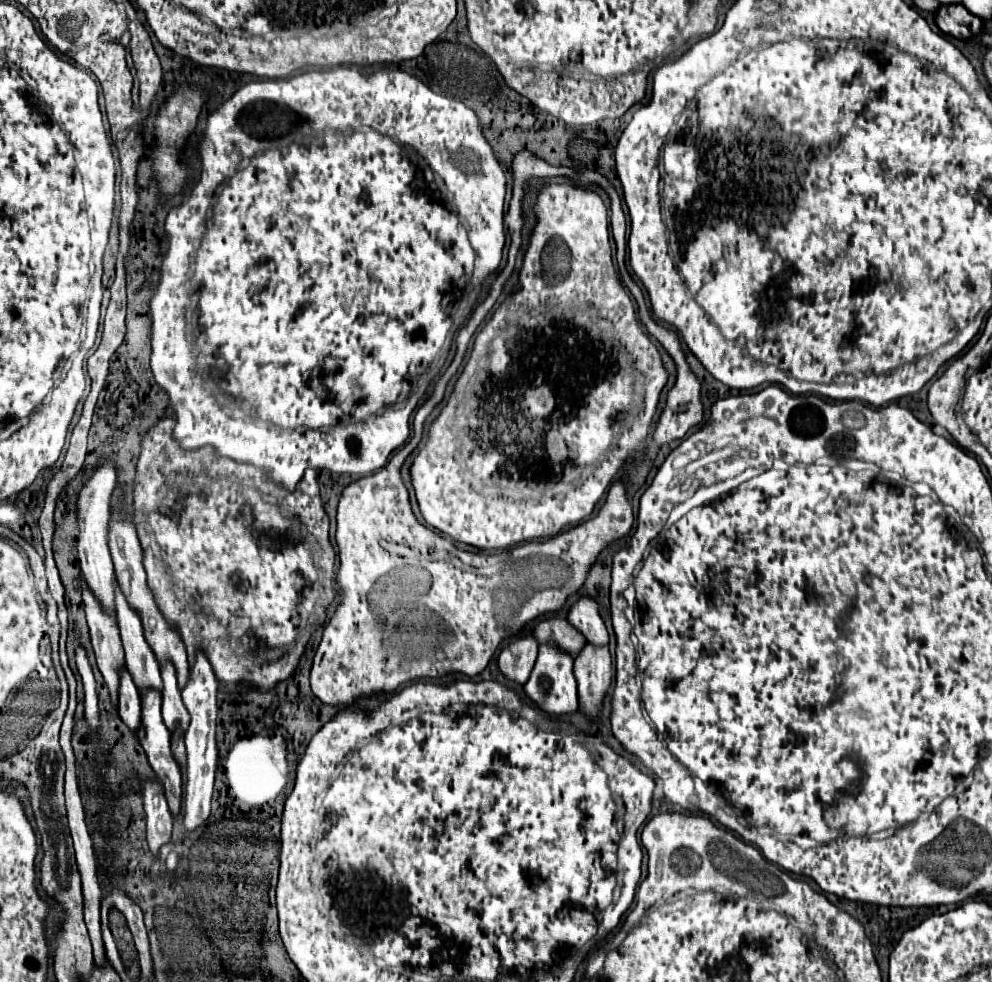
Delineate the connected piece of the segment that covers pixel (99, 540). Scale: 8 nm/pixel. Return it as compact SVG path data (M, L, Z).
M102 464L94 476L86 482L86 486L80 492L78 498L78 560L80 560L80 570L90 586L90 592L94 594L94 598L98 598L98 602L102 600L102 604L106 606L106 610L110 610L110 614L114 614L114 566L112 566L112 558L110 558L110 548L108 548L108 522L110 522L110 498L114 492L114 484L116 484L116 474L114 474L114 466Z

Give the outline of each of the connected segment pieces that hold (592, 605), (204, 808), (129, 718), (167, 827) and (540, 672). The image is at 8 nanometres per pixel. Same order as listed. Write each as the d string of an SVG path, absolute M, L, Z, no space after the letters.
M588 596L580 598L568 612L568 622L574 628L578 628L578 632L584 634L586 642L590 642L592 646L608 644L608 632L606 632L606 626L598 614L596 600L592 600Z
M198 652L194 666L190 668L190 680L186 688L182 690L182 700L186 702L186 708L192 716L188 732L184 736L186 742L186 800L184 800L184 828L192 832L204 820L210 816L210 800L212 800L212 788L214 788L214 772L218 764L218 750L216 750L216 712L218 712L218 702L216 702L216 690L218 690L218 680L214 676L214 670L208 662L208 658Z
M124 670L120 674L120 704L118 704L118 714L122 722L132 730L138 732L140 726L140 694L130 678L130 674Z
M146 782L142 790L144 812L146 812L146 832L148 832L148 846L152 856L158 854L160 846L170 842L172 836L172 812L168 808L164 790L160 784Z
M546 644L538 652L536 666L532 670L530 680L524 684L524 694L546 714L562 716L574 714L578 710L578 694L576 694L576 678L572 674L572 658L570 654Z

